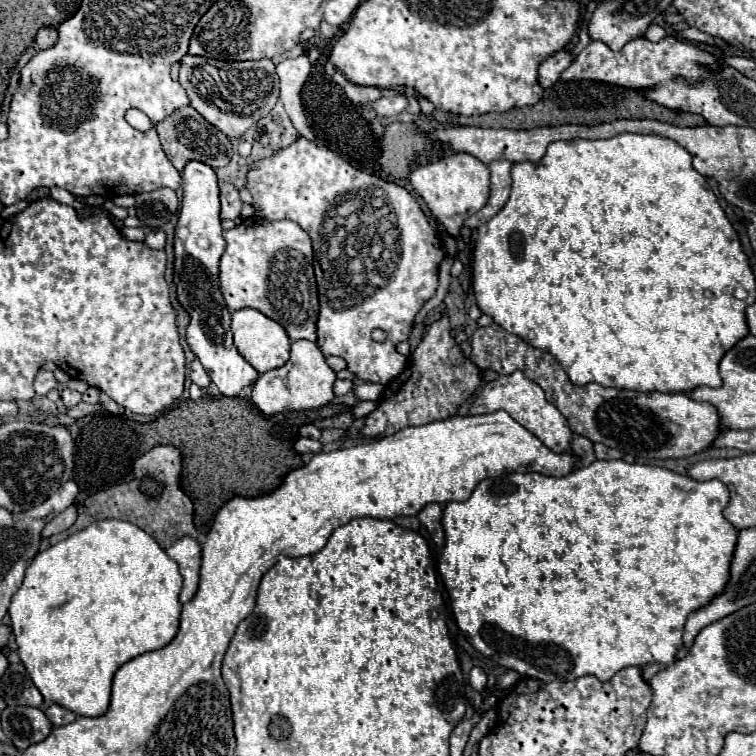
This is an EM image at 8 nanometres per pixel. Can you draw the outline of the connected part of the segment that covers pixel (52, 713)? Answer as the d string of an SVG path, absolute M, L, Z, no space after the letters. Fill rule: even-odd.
M51 705L47 711L45 711L47 719L53 723L53 725L67 725L71 721L75 721L75 713L59 707L59 705Z

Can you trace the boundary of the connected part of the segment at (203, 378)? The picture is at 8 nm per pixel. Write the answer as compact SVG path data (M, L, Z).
M193 359L191 363L189 363L189 377L191 377L191 381L193 383L197 383L201 389L209 389L209 385L211 385L211 379L209 379L209 375L205 373L205 369L203 369L203 365L197 361L197 359Z

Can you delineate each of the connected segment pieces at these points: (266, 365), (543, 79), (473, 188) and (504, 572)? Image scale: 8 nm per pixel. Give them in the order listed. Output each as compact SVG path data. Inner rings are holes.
M239 309L239 311L235 311L233 319L231 319L231 331L233 331L235 347L239 349L239 353L245 357L245 361L255 371L265 373L269 369L277 369L277 367L281 367L289 361L291 339L287 335L287 331L277 321L263 315L261 311L257 311L257 309Z
M559 49L557 53L549 55L541 65L539 65L539 83L541 87L551 87L559 75L573 63L573 55L567 49Z
M453 153L437 163L419 167L409 175L413 191L427 203L433 217L445 227L451 237L459 235L463 221L479 211L489 199L489 169L485 163L467 153Z
M624 459L596 460L587 467L575 469L565 477L547 477L531 471L511 473L507 477L497 479L483 479L467 501L453 501L447 503L443 509L445 547L439 557L438 573L449 591L451 609L459 629L465 633L469 643L485 657L493 659L505 669L517 671L521 677L543 679L545 683L557 679L573 681L583 675L595 675L599 681L609 681L619 669L629 665L671 665L675 661L677 649L681 647L681 635L687 615L707 605L715 595L719 595L725 589L729 579L729 563L737 543L735 527L723 517L727 501L729 491L717 479L699 483L691 477L677 475L669 469L627 463Z

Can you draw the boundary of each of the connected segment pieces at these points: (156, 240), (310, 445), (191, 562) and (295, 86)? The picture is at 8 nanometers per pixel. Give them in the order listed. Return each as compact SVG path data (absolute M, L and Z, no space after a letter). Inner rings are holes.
M155 229L155 231L147 233L145 243L147 243L147 247L151 247L151 249L163 249L163 247L165 247L165 233L159 231L159 229Z
M299 437L293 447L295 447L297 453L319 453L321 451L321 443L319 441L305 439L305 437Z
M181 537L167 549L167 555L179 565L179 573L183 577L183 589L179 601L187 603L195 595L199 585L201 545L193 537Z
M307 53L295 57L295 59L285 59L283 63L277 65L277 75L279 75L279 87L281 87L281 99L285 105L287 115L293 121L293 127L297 129L299 137L303 139L311 139L313 143L319 143L313 127L309 125L307 113L303 109L301 103L301 87L307 81L311 73L311 61L307 57Z

